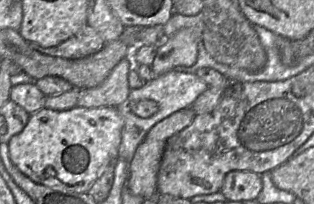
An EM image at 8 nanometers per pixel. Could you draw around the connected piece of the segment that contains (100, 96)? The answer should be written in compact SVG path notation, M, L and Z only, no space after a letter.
M124 58L98 86L80 89L77 99L78 107L116 107L126 102L131 88L128 74L133 67L132 59Z

